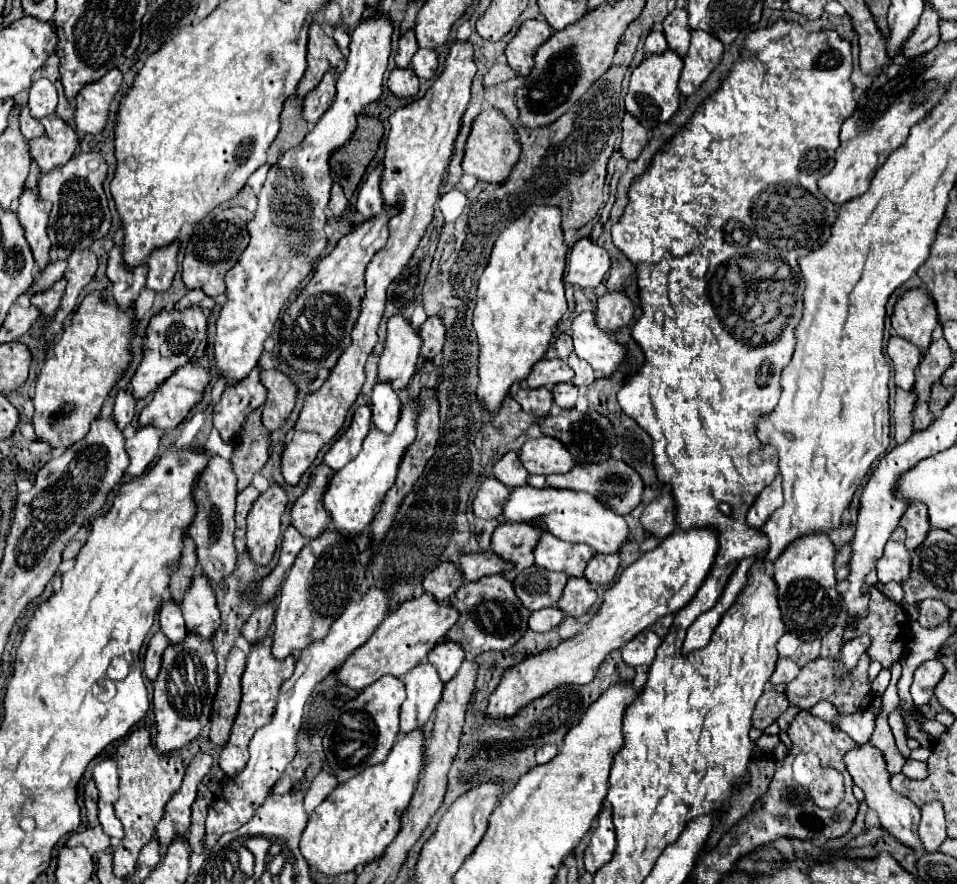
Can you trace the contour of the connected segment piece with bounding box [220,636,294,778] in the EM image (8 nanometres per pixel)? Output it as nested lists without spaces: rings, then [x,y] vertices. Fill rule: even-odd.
[[[270,636],[256,642],[250,648],[246,670],[242,674],[240,708],[238,708],[238,714],[234,718],[230,738],[228,738],[226,746],[220,752],[220,768],[224,770],[224,774],[228,778],[234,778],[236,774],[240,774],[240,768],[244,768],[244,764],[248,762],[248,744],[250,744],[254,732],[258,728],[262,728],[264,724],[268,724],[268,720],[272,720],[272,712],[276,710],[276,700],[278,700],[280,686],[282,686],[284,680],[288,680],[292,676],[292,670],[294,670],[294,658],[292,656],[288,656],[286,660],[272,660],[270,648],[272,648],[272,638]]]

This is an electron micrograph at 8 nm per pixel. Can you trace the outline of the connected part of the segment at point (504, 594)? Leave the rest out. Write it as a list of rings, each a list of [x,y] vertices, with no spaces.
[[[500,574],[484,576],[476,582],[464,584],[454,594],[454,600],[450,602],[450,606],[460,612],[460,618],[456,620],[456,624],[448,630],[444,638],[448,642],[462,646],[464,652],[470,656],[478,656],[486,650],[506,650],[514,646],[528,628],[530,610],[526,610],[520,604],[512,584],[504,580]]]

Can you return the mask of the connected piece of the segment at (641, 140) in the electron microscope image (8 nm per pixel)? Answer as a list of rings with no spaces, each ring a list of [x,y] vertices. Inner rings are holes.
[[[626,112],[622,120],[622,154],[626,156],[626,160],[636,160],[646,142],[648,130],[632,114]]]

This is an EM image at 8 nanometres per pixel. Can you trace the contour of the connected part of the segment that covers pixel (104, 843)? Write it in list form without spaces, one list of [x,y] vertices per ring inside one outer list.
[[[88,828],[86,832],[82,832],[82,840],[78,836],[78,842],[88,846],[90,850],[106,850],[110,846],[110,838],[104,836],[100,828]]]

